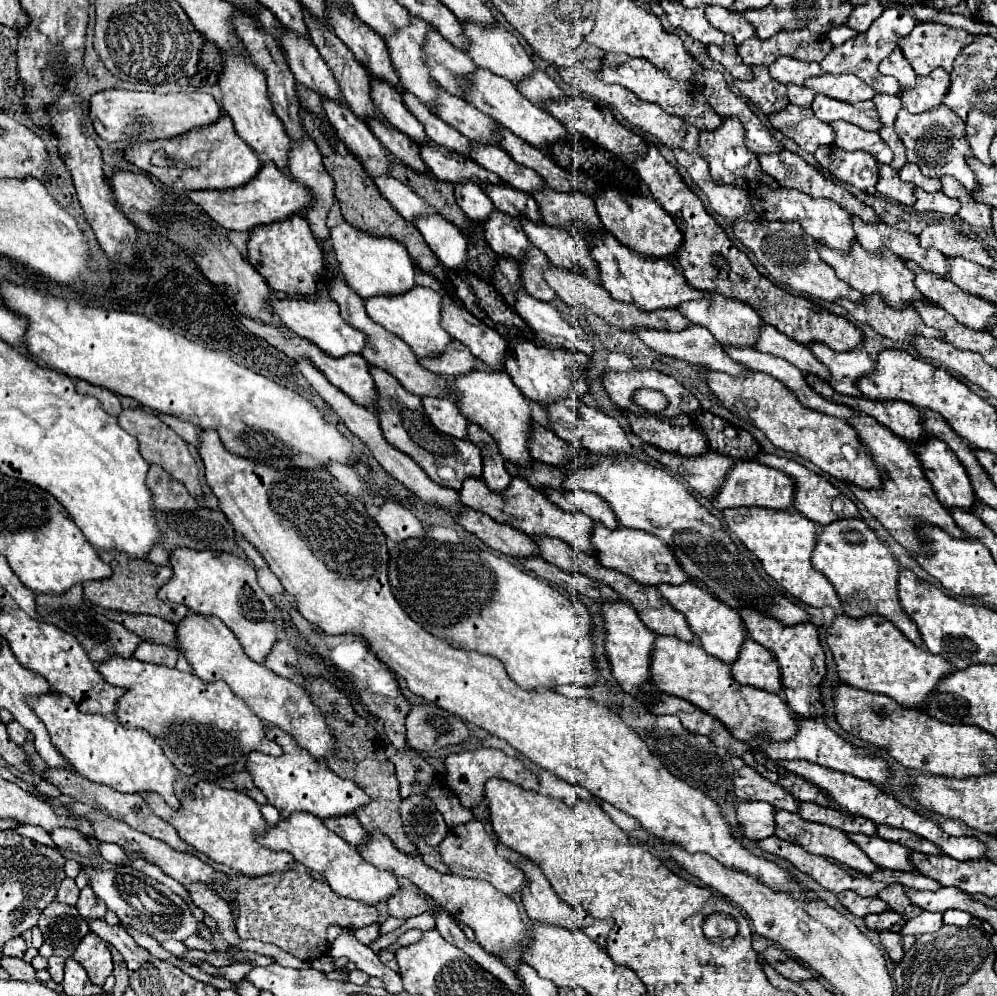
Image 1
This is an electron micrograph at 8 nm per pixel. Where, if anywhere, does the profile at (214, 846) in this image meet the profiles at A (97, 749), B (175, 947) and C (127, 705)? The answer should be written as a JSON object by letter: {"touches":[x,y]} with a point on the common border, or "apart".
{"A":{"touches":[165,800]},"B":"apart","C":{"touches":[198,777]}}

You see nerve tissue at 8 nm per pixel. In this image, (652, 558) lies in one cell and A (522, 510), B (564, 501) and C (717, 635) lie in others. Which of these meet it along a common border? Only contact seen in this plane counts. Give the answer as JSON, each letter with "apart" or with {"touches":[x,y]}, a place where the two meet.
{"A":{"touches":[591,541]},"B":{"touches":[606,526]},"C":{"touches":[673,584]}}

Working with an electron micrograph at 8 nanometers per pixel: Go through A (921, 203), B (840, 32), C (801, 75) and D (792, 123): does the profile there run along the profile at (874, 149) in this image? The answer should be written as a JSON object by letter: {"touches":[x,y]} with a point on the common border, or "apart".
{"A":"apart","B":"apart","C":"apart","D":{"touches":[833,132]}}

